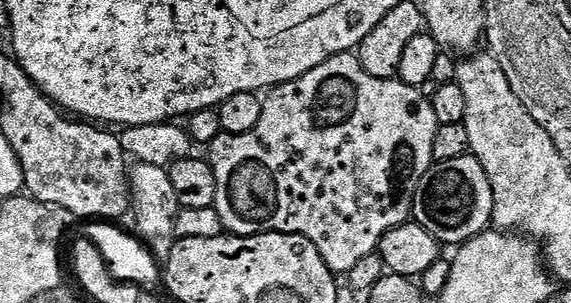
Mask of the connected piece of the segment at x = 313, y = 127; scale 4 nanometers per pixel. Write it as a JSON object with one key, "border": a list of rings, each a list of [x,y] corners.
{"border":[[[350,51],[347,53],[340,53],[331,59],[327,59],[323,63],[319,63],[319,67],[315,67],[311,71],[307,71],[301,77],[291,79],[287,83],[276,86],[268,90],[267,96],[263,100],[263,115],[259,115],[259,123],[255,123],[255,127],[251,127],[251,131],[247,131],[243,135],[235,135],[233,133],[220,133],[213,142],[207,146],[207,160],[210,167],[215,171],[215,191],[217,192],[216,211],[221,220],[222,226],[230,234],[239,237],[250,237],[256,233],[294,233],[300,237],[305,237],[313,246],[319,251],[319,255],[327,263],[327,267],[334,273],[334,275],[348,275],[351,267],[355,267],[355,263],[359,263],[359,259],[367,259],[367,255],[378,252],[381,247],[381,240],[383,235],[387,235],[387,231],[391,231],[395,227],[405,224],[413,216],[413,200],[415,199],[415,191],[419,187],[419,183],[423,179],[423,175],[427,175],[427,171],[432,169],[435,162],[433,159],[433,152],[435,151],[435,135],[437,134],[437,119],[435,111],[433,110],[433,102],[428,96],[425,97],[422,90],[415,86],[409,86],[407,83],[398,79],[375,79],[375,75],[367,75],[367,71],[363,69],[363,63],[358,59],[356,52]]]}

